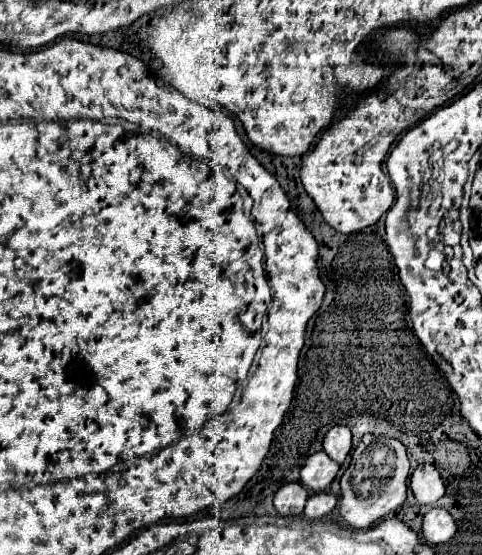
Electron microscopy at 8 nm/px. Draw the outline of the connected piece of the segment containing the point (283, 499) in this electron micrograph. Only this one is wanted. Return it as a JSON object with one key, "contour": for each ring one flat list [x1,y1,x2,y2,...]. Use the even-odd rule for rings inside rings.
{"contour":[[300,482,284,484,274,492,274,508,280,514,292,514,292,516,302,514,306,500,308,500,308,492]]}

